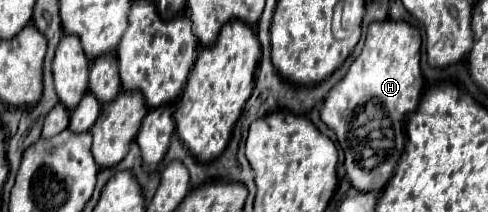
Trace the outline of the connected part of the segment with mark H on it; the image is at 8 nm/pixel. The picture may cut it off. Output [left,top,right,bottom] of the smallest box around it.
[320,21,422,193]

